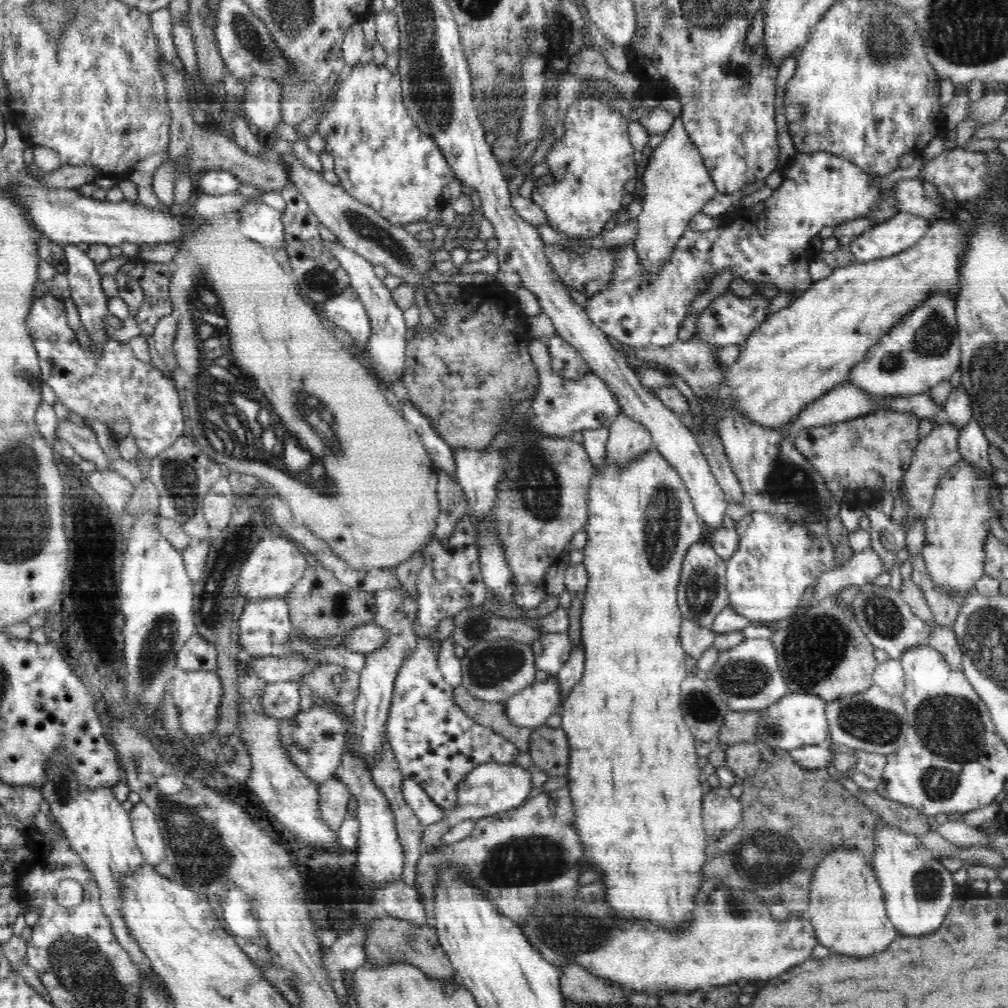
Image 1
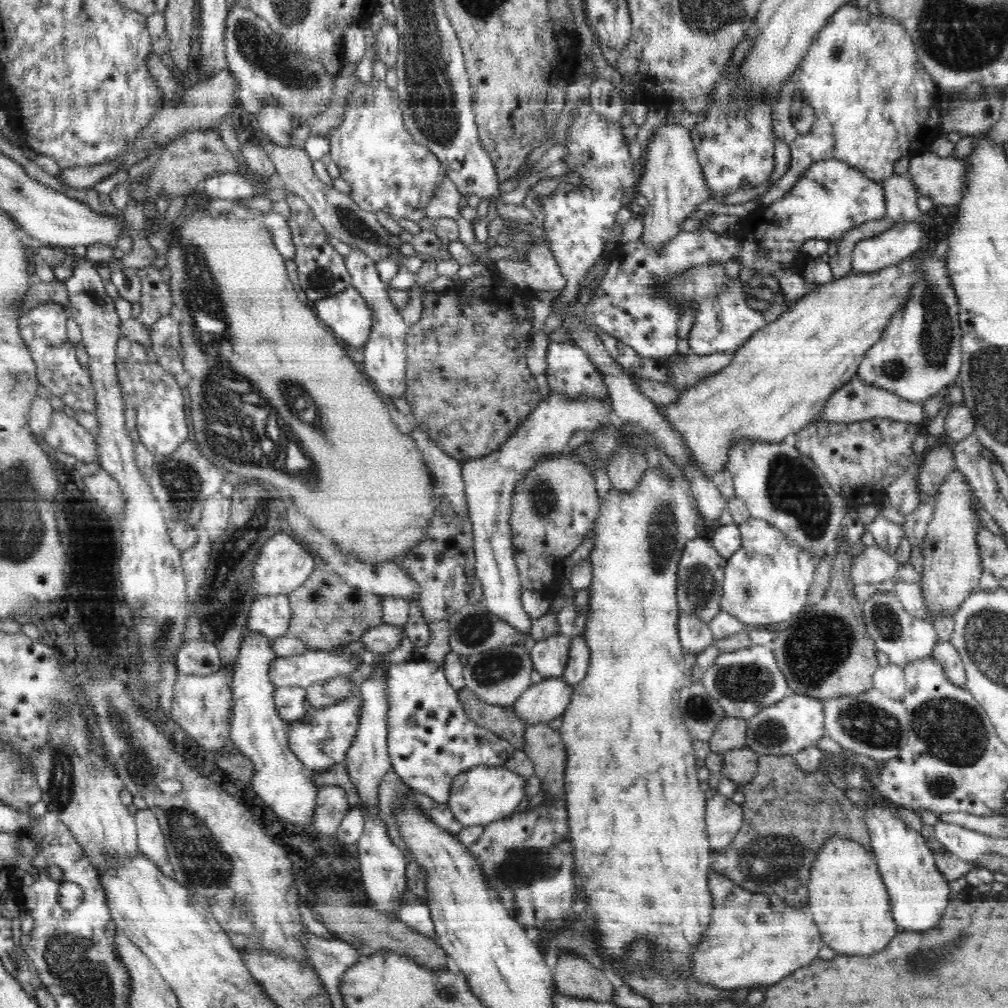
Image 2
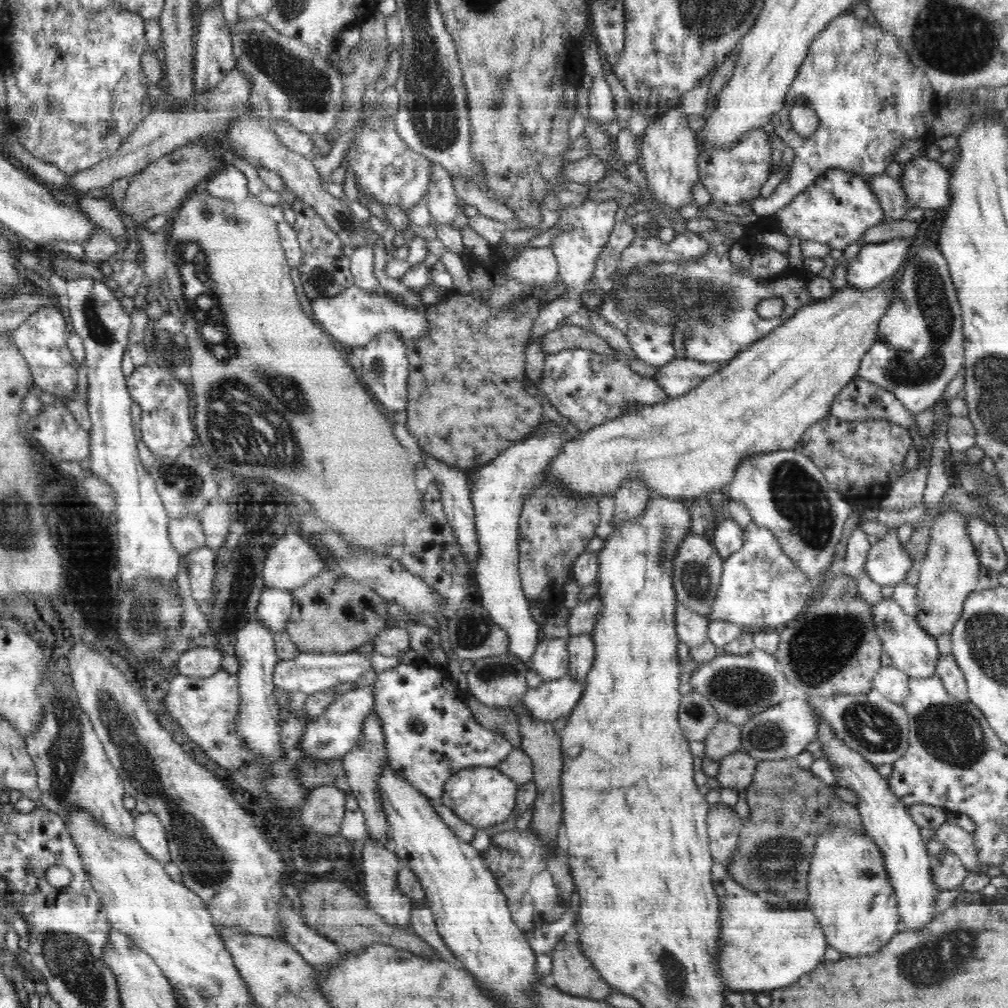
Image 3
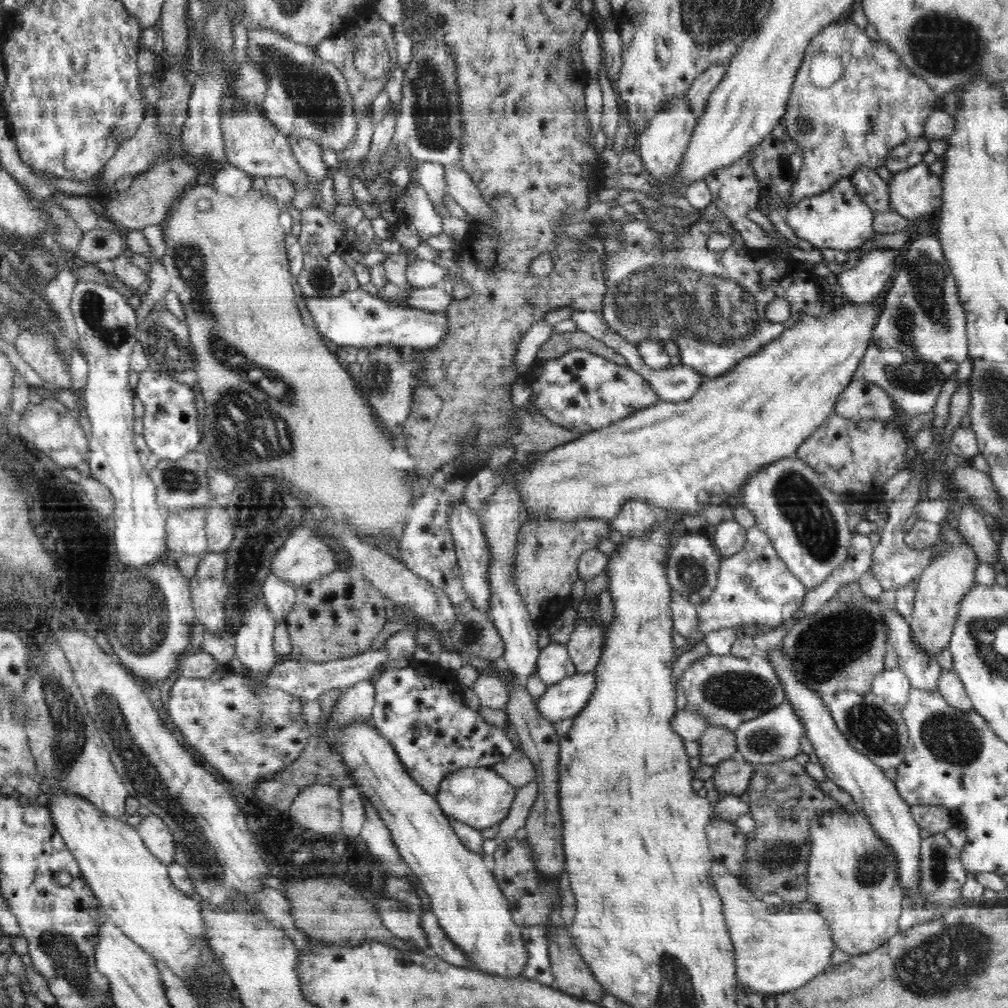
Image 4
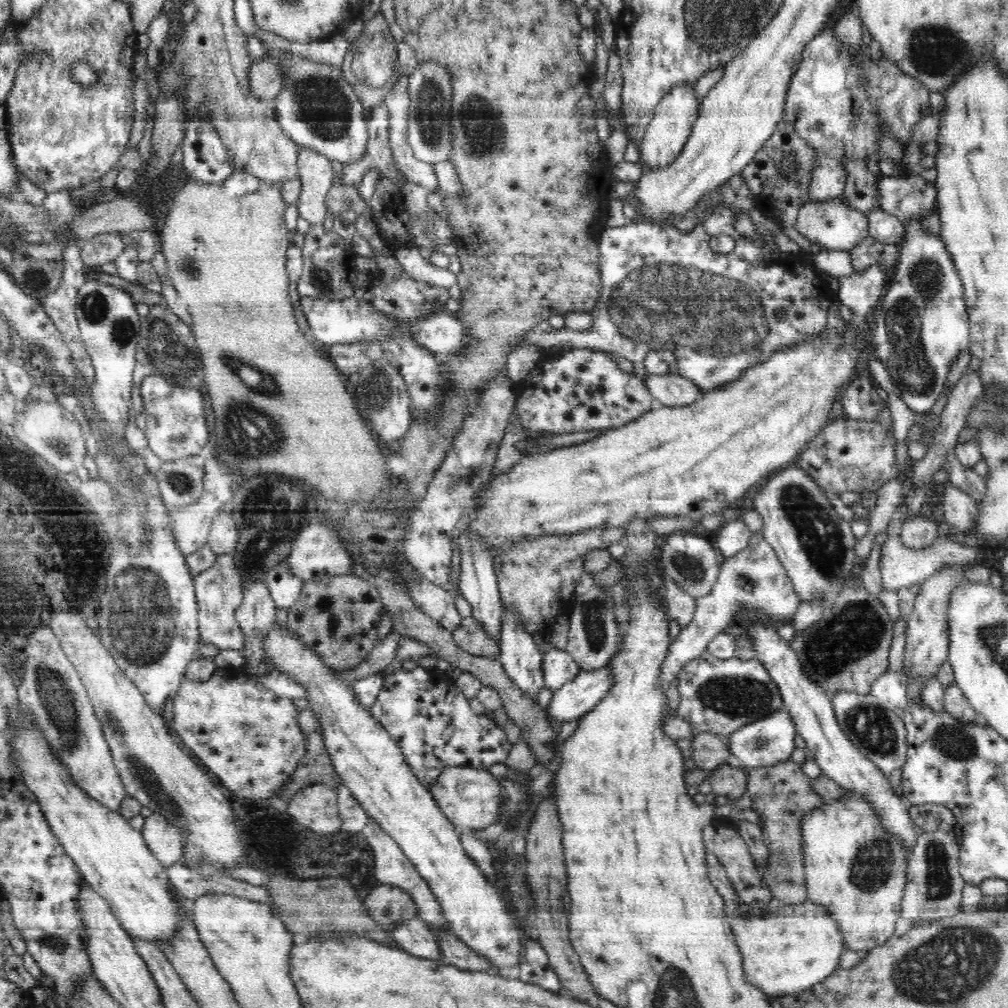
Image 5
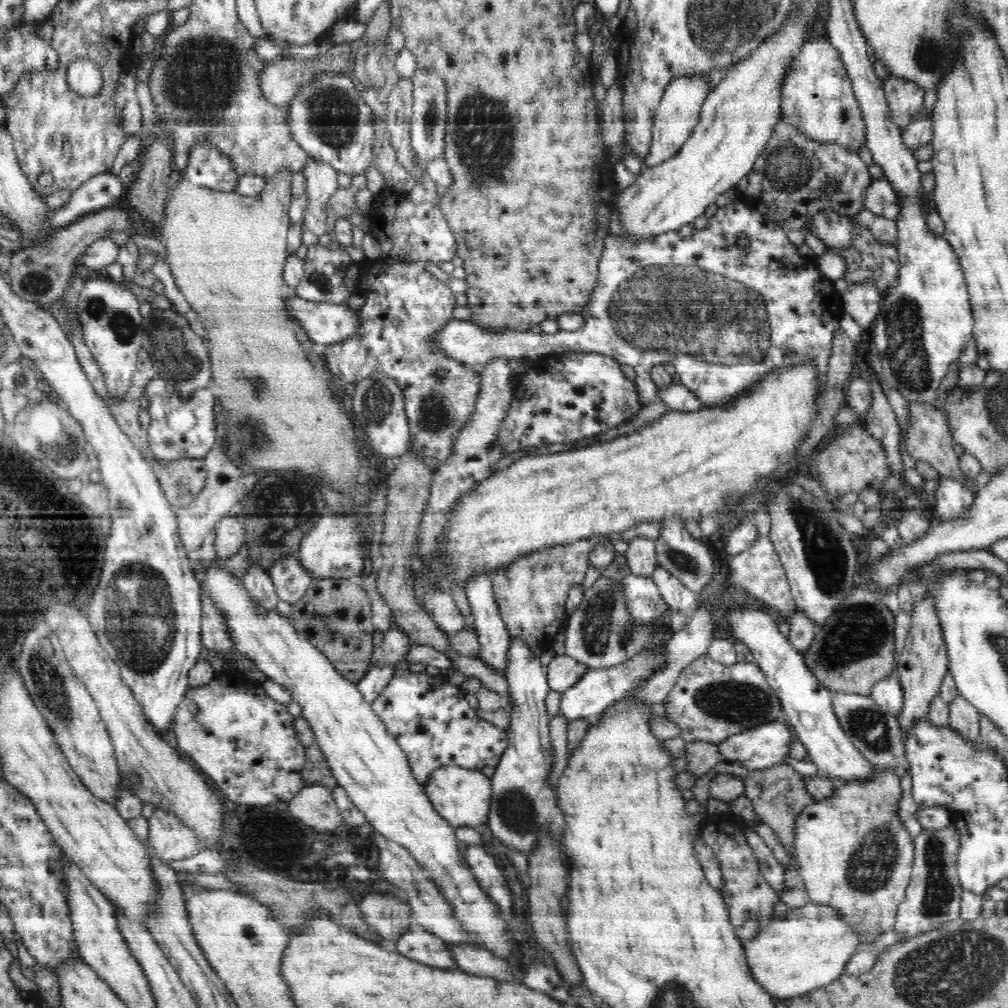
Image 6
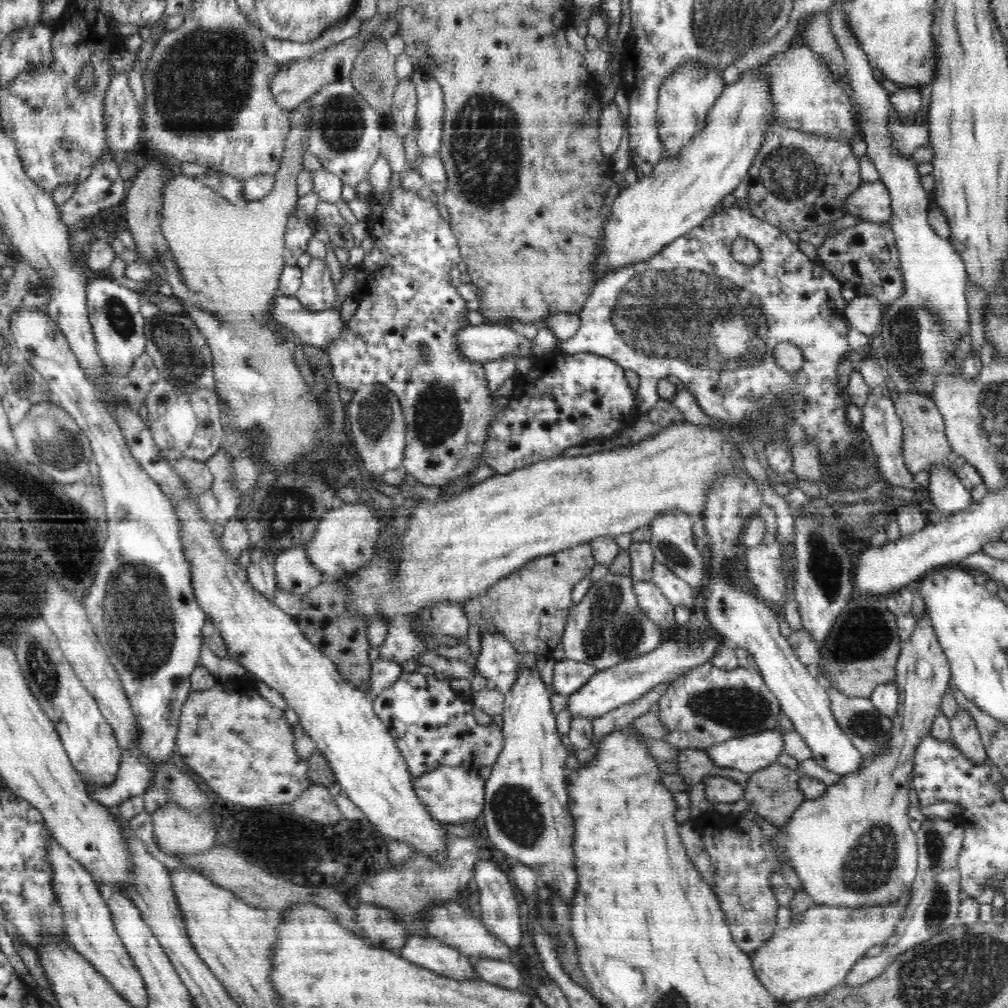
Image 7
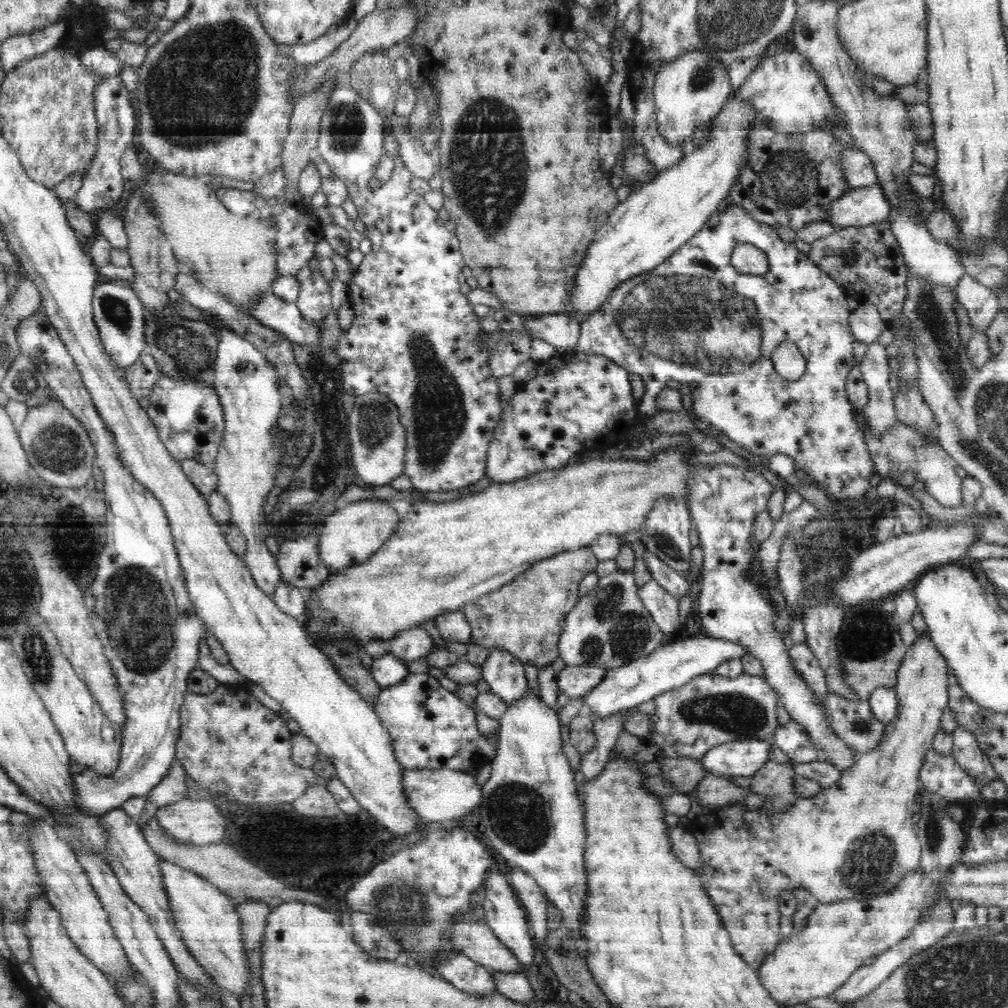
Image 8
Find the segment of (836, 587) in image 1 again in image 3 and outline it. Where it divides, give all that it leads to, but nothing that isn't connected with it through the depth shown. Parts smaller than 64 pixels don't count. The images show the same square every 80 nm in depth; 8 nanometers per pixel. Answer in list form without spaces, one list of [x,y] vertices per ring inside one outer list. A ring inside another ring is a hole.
[[[890,528],[890,532],[869,547],[862,574],[868,576],[879,585],[892,585],[906,582],[906,573],[917,568],[906,547],[900,545],[898,528]]]

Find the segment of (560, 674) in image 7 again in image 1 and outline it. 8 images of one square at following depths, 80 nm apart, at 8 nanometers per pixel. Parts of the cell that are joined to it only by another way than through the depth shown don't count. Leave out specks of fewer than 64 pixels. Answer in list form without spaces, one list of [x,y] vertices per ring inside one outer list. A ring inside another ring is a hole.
[[[543,633],[531,647],[535,655],[536,669],[552,676],[558,675],[573,650],[566,633]]]

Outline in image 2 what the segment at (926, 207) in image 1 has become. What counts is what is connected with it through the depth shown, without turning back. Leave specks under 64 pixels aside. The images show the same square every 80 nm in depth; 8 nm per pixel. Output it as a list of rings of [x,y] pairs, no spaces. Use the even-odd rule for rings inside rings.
[[[894,174],[881,182],[883,184],[887,216],[892,220],[910,222],[925,216],[918,209],[919,193],[909,176]]]

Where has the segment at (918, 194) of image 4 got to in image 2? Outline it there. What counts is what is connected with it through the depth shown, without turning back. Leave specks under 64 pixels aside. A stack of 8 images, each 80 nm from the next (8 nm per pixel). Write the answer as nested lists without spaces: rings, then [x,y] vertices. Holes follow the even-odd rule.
[[[925,151],[910,160],[907,173],[920,196],[930,197],[935,205],[957,205],[965,196],[967,162],[949,155],[940,158]]]

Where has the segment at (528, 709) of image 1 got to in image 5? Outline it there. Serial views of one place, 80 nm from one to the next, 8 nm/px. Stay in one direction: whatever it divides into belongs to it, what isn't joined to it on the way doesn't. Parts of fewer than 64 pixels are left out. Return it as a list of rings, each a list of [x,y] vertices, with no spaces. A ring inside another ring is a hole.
[[[606,667],[594,671],[581,670],[576,678],[563,685],[554,691],[546,712],[560,722],[580,719],[598,708],[614,686],[612,671]]]

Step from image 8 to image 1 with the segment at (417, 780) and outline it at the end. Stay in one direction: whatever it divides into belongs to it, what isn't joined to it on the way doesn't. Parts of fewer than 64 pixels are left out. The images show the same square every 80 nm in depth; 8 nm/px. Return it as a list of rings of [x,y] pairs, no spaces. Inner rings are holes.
[[[480,764],[474,768],[466,779],[458,784],[458,800],[456,800],[456,808],[452,808],[446,814],[446,824],[454,826],[463,820],[479,821],[485,816],[498,815],[502,811],[510,811],[518,808],[526,802],[528,794],[532,792],[531,772],[516,766],[515,764]]]

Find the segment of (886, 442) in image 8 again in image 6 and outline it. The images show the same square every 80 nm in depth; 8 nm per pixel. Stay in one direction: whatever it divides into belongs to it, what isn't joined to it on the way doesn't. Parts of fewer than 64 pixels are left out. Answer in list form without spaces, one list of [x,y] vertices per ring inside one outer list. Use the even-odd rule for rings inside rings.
[[[940,475],[939,481],[939,485],[934,490],[933,511],[941,520],[956,520],[972,506],[975,496],[967,486],[957,480]]]

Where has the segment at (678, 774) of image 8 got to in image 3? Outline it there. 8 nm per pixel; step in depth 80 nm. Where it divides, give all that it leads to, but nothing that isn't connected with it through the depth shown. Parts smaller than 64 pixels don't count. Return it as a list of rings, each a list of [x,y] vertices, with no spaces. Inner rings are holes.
[[[722,720],[717,722],[710,731],[710,734],[706,736],[706,740],[704,740],[706,758],[720,761],[729,754],[741,751],[741,734],[741,725]]]

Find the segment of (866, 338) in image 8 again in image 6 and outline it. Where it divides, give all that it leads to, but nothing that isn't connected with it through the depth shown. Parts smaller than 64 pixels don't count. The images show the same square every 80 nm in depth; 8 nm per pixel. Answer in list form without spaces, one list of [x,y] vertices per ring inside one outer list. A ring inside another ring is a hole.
[[[874,282],[849,284],[841,298],[845,312],[848,312],[864,331],[872,330],[884,298],[877,285]]]

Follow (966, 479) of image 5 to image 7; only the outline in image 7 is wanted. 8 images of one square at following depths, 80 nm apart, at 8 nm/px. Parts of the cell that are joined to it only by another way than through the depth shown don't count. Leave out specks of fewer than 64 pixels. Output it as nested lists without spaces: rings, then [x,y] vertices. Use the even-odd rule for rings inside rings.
[[[914,392],[899,394],[898,400],[894,400],[896,412],[903,426],[903,457],[908,471],[912,476],[921,470],[929,470],[936,464],[943,464],[949,470],[956,470],[950,443],[946,439],[944,419],[942,413],[934,405],[932,398],[922,396]]]

